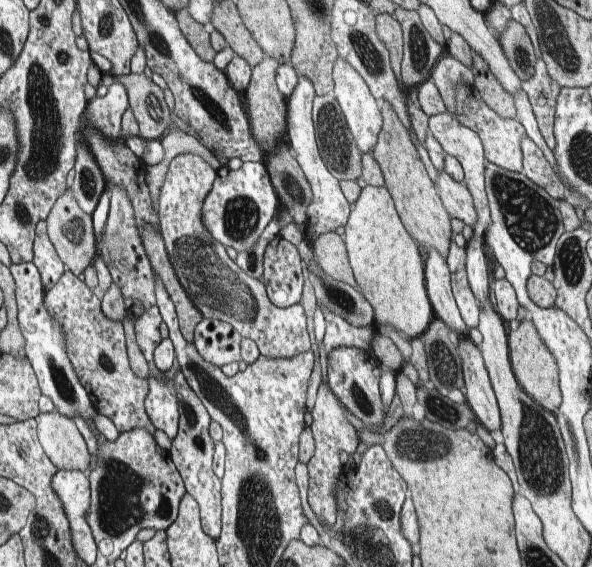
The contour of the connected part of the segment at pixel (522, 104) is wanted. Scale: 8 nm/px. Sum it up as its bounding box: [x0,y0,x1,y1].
[513,91,559,176]

